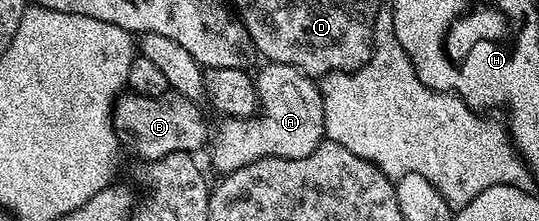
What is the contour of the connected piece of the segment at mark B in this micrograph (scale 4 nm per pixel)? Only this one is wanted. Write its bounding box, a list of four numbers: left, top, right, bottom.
[123,92,210,160]

